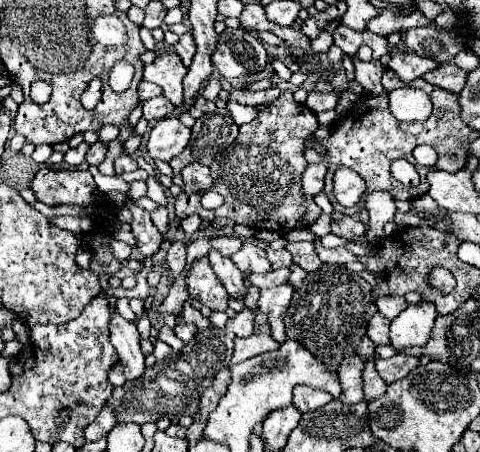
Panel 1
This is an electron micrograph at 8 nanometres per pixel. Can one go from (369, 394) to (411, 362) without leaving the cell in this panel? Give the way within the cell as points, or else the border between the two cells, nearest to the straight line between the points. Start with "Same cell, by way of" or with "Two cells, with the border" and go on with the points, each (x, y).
Two cells, with the border (379, 358), (378, 361), (375, 363), (375, 369), (378, 371), (378, 374), (387, 382), (387, 384)

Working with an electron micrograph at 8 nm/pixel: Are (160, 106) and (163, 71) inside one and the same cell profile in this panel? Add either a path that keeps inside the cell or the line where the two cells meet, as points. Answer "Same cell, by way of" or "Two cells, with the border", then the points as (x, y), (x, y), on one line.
Two cells, with the border (163, 95), (166, 96), (166, 98), (168, 98), (168, 100), (170, 100), (170, 102), (172, 102), (172, 104), (174, 104), (174, 106), (177, 109)

